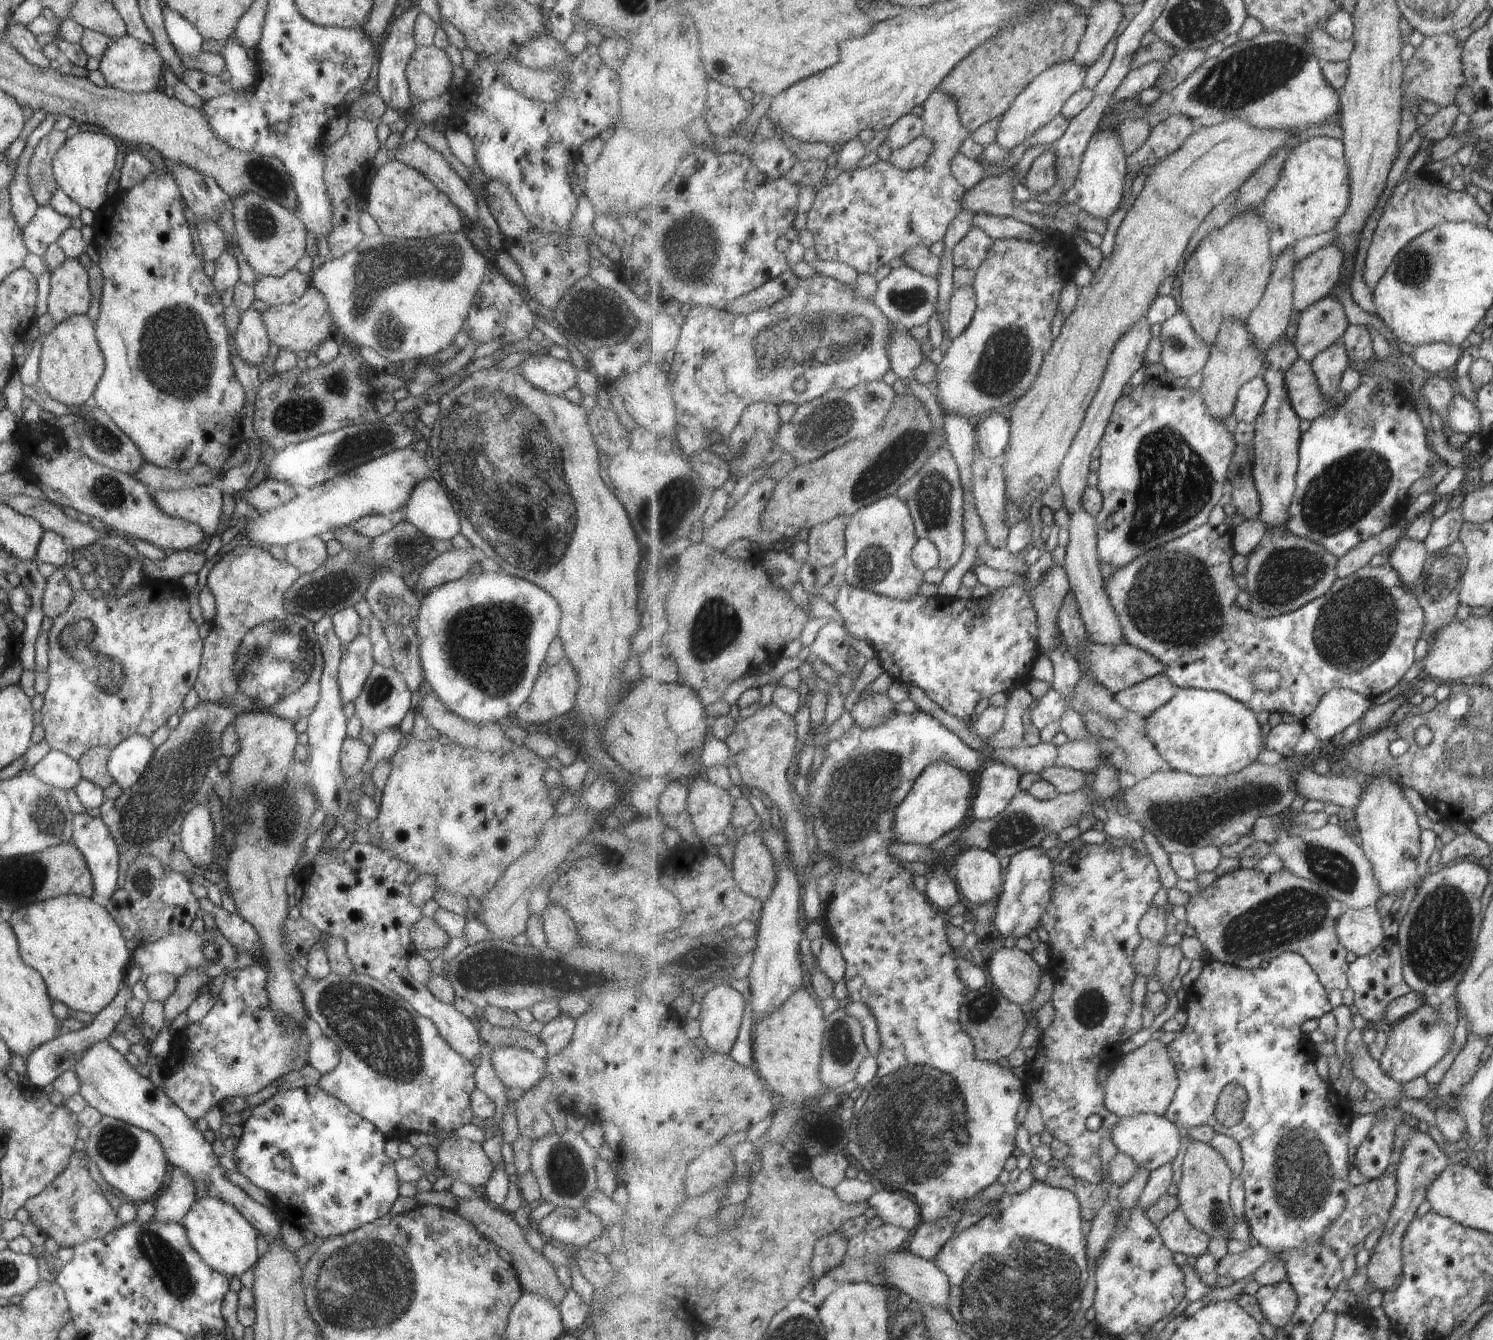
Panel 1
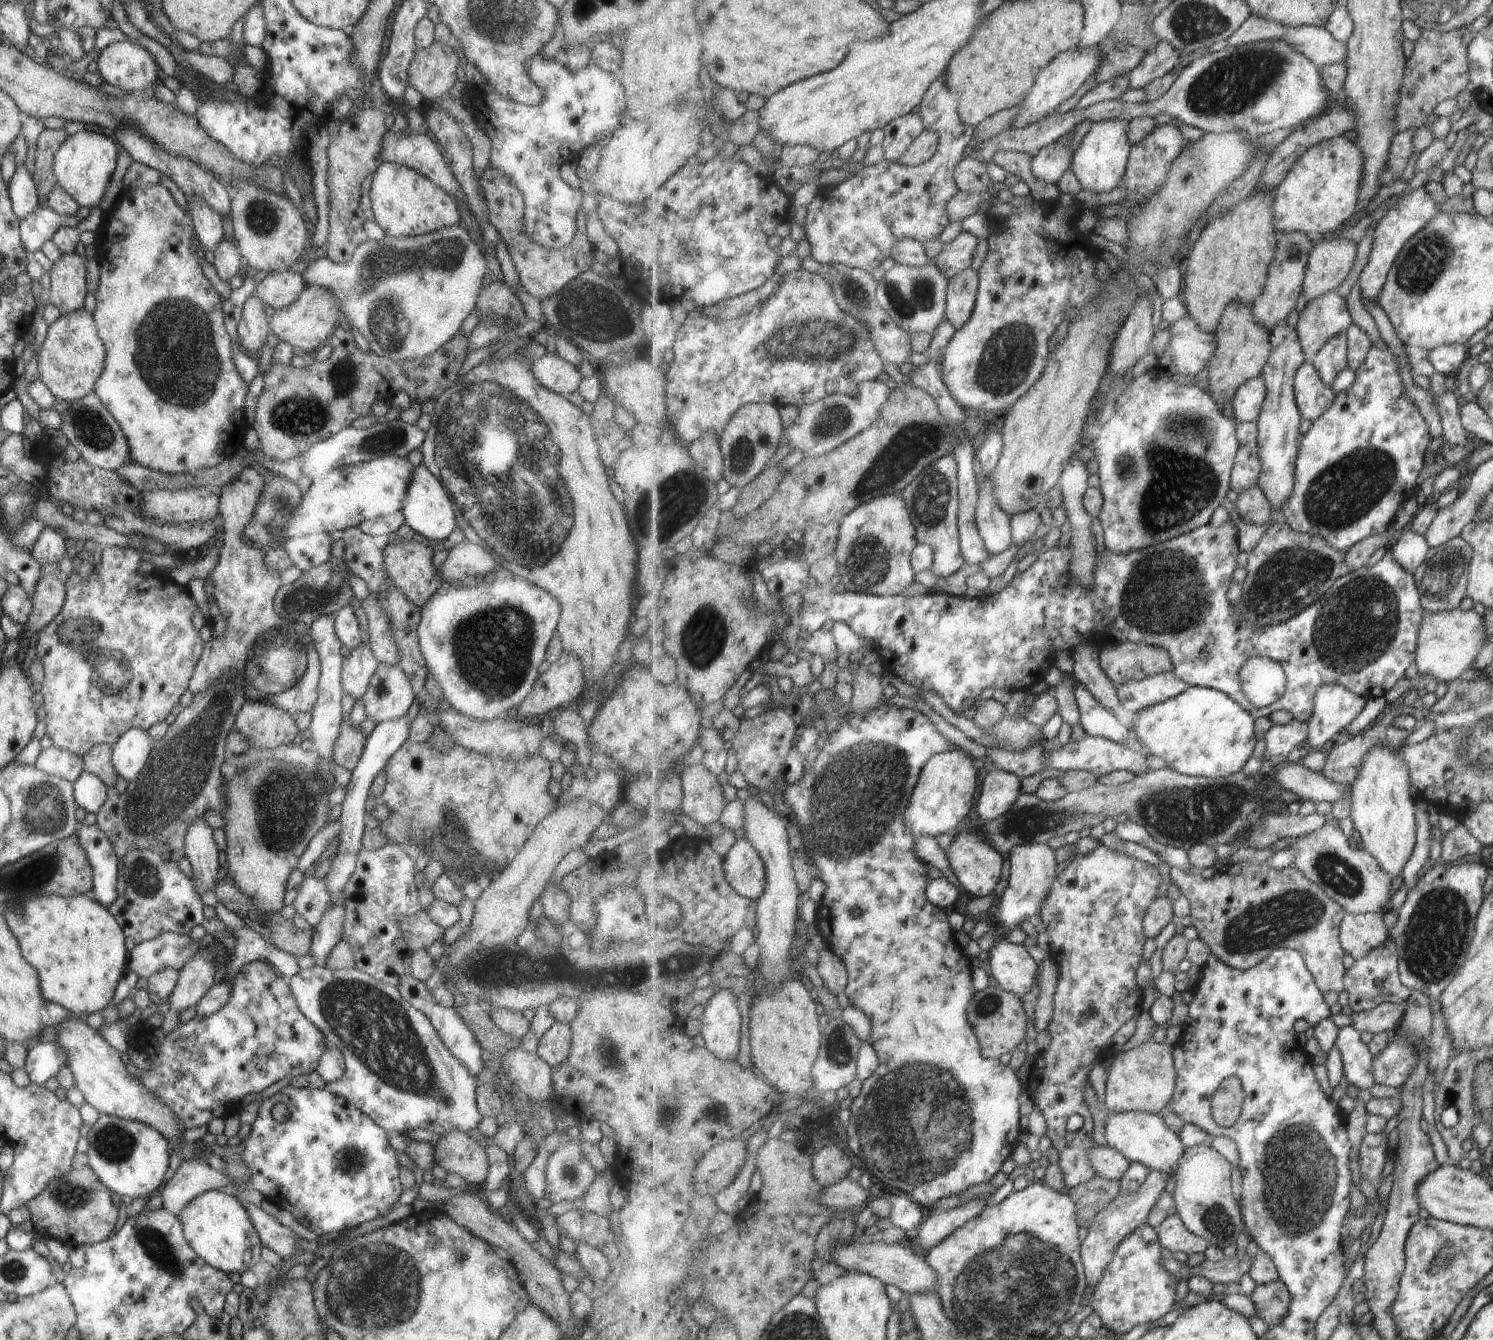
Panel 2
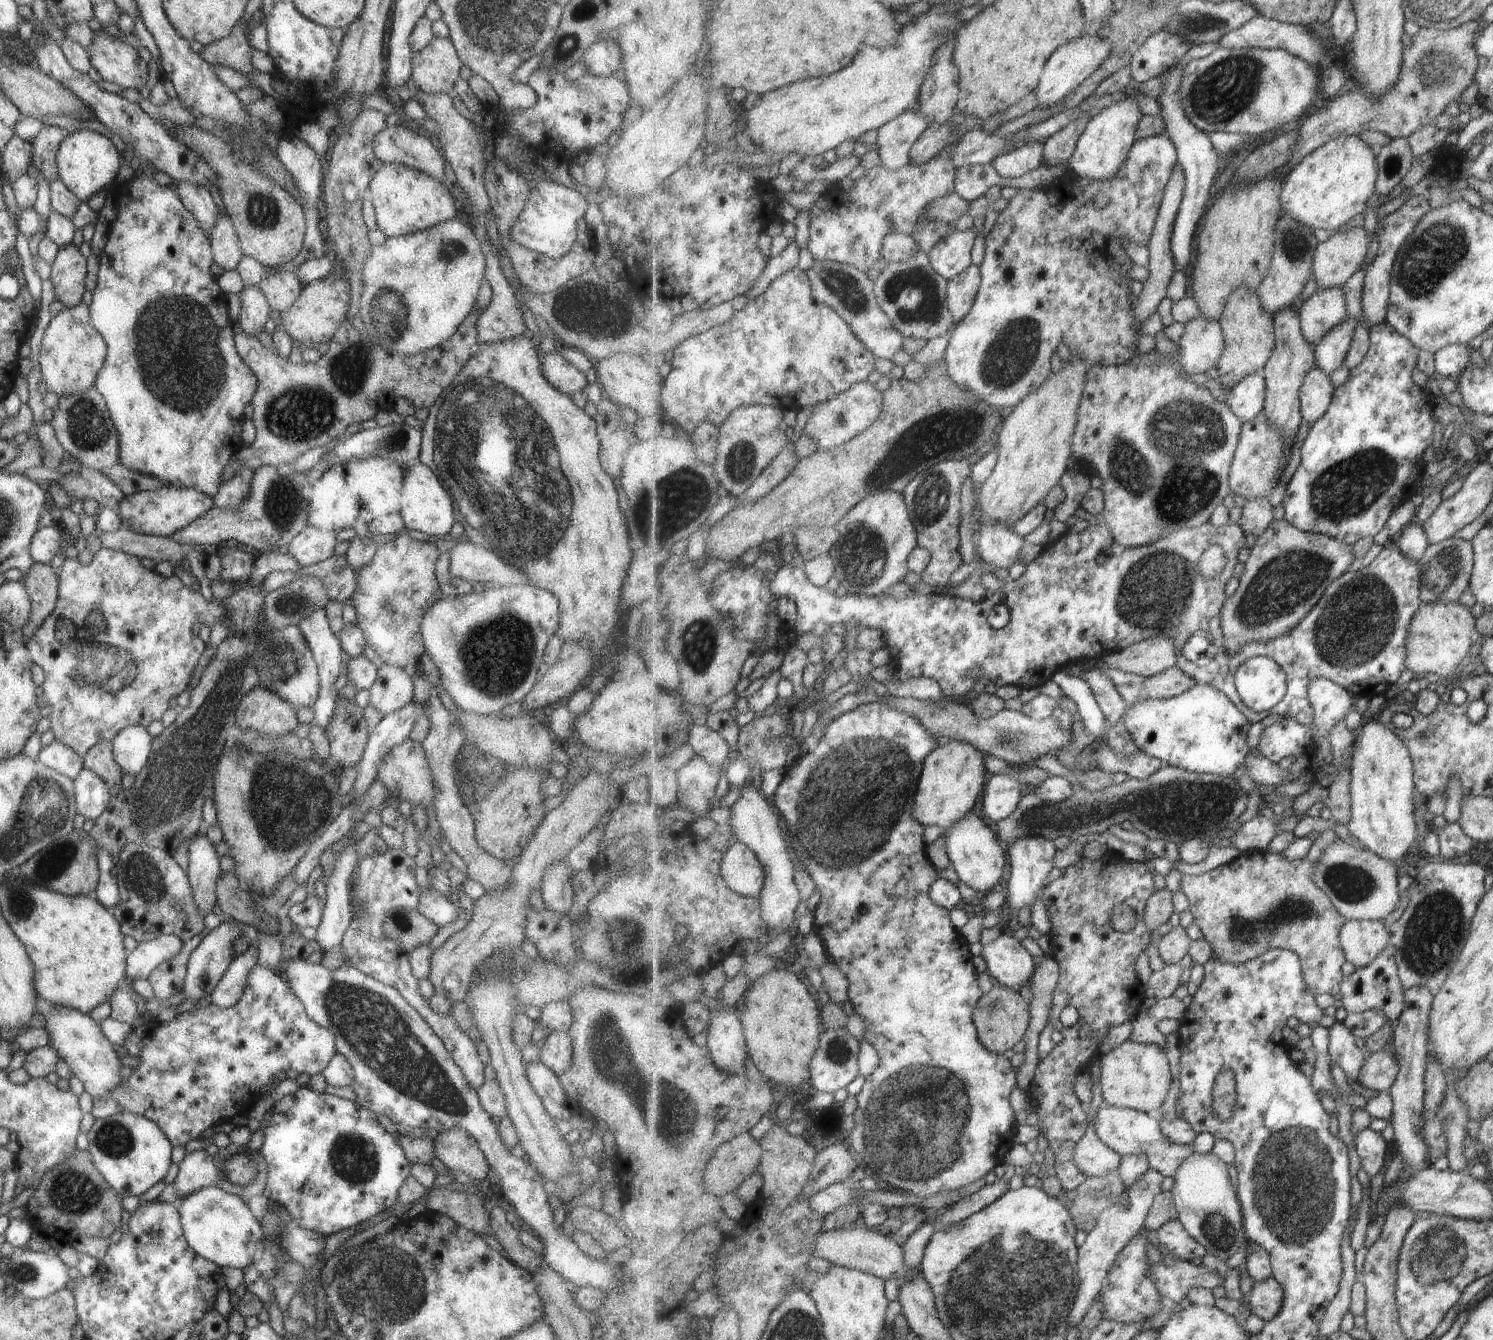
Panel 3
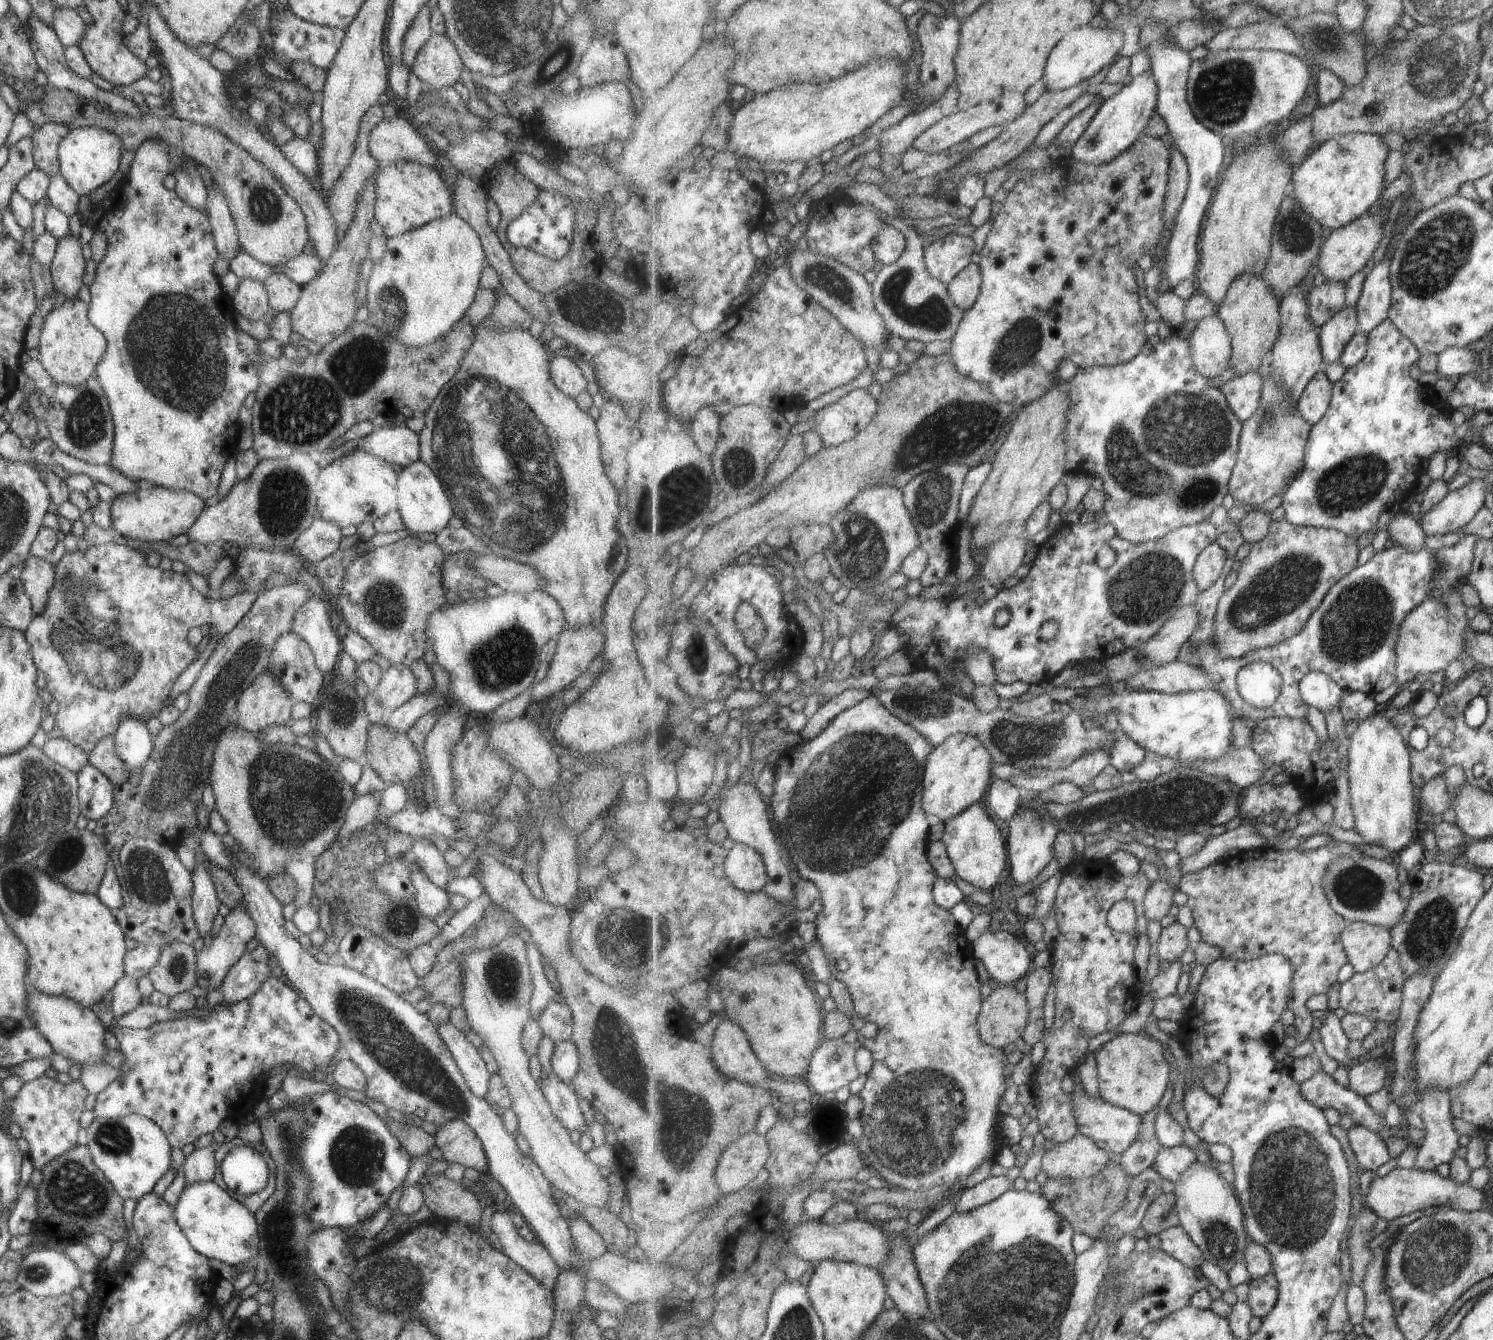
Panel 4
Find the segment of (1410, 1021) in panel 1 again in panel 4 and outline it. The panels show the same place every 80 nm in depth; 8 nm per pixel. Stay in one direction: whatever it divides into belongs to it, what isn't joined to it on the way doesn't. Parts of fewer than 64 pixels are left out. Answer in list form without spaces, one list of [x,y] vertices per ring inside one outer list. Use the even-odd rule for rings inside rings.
[[[1378,1057],[1363,1064],[1357,1063],[1348,1070],[1349,1080],[1346,1088],[1366,1097],[1388,1087],[1387,1065],[1385,1060]]]

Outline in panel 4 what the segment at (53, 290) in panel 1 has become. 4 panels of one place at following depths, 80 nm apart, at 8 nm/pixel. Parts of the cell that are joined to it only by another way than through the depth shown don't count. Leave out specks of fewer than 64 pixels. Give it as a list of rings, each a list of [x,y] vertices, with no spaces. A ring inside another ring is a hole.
[[[69,234],[56,241],[56,251],[49,264],[51,283],[66,299],[76,297],[82,285],[84,264],[79,237]]]

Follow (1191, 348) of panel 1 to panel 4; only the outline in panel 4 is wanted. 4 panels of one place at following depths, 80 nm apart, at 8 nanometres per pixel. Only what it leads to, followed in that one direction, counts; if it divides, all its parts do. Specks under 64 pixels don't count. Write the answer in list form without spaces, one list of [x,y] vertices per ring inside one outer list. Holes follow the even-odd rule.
[[[1201,319],[1188,338],[1190,340],[1196,371],[1209,378],[1217,378],[1230,368],[1232,340],[1223,319]]]

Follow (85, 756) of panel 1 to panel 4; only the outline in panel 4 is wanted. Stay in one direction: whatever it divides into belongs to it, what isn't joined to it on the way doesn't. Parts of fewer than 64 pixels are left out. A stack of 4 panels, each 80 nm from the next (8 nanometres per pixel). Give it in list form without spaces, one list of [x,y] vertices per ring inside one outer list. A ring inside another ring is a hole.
[[[104,736],[88,752],[88,762],[95,765],[114,785],[125,782],[129,776],[129,768],[117,756],[114,747],[114,737]]]

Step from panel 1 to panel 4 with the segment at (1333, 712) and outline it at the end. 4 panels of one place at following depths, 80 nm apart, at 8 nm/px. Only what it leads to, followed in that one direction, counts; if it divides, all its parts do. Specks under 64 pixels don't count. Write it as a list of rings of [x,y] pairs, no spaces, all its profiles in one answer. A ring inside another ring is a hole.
[[[1310,672],[1300,684],[1302,699],[1323,714],[1333,709],[1341,709],[1344,688],[1330,676],[1322,672]]]

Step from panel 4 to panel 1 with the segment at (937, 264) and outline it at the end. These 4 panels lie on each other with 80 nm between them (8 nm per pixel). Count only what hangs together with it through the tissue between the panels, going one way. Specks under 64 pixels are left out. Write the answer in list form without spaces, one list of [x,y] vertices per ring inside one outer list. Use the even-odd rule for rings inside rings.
[[[971,229],[951,249],[953,266],[977,272],[993,243],[994,239],[983,230]]]

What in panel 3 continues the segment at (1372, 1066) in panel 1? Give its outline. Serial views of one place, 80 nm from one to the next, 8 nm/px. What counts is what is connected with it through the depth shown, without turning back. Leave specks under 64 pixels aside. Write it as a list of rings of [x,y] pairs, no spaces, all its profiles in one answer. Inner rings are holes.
[[[1337,1021],[1329,1028],[1330,1032],[1330,1056],[1349,1078],[1354,1081],[1360,1079],[1360,1072],[1368,1052],[1363,1052],[1355,1044],[1355,1035],[1341,1021]]]

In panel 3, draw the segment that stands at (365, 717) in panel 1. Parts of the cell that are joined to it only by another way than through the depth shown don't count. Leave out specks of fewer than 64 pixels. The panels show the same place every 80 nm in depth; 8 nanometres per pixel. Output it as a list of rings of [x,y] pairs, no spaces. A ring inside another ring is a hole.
[[[385,664],[376,670],[375,680],[368,688],[368,704],[382,715],[389,714],[411,701],[412,690],[409,671]]]

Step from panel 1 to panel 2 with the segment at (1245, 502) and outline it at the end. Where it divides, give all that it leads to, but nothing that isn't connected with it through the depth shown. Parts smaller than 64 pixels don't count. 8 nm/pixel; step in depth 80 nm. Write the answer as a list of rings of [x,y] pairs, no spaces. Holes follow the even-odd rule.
[[[1253,487],[1238,495],[1235,510],[1245,522],[1263,526],[1271,522],[1271,511],[1274,508],[1264,490]]]

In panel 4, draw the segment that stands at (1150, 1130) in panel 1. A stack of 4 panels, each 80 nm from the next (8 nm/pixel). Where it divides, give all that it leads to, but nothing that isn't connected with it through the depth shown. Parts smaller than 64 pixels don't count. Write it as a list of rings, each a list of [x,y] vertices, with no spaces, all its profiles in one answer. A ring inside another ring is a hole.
[[[1083,1091],[1082,1093],[1073,1094],[1074,1112],[1078,1121],[1079,1133],[1091,1137],[1093,1142],[1097,1143],[1108,1153],[1116,1155],[1123,1154],[1142,1134],[1142,1116],[1132,1113],[1127,1109],[1115,1106],[1102,1097],[1093,1098]],[[1179,1145],[1178,1147],[1162,1146],[1162,1151],[1157,1155],[1155,1164],[1164,1179],[1177,1184],[1187,1172],[1187,1169],[1196,1161],[1195,1152],[1187,1145]]]

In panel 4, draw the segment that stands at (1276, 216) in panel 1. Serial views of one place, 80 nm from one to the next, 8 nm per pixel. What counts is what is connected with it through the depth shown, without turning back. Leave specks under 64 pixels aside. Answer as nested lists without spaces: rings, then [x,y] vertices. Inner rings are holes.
[[[1354,132],[1328,140],[1315,148],[1300,167],[1295,168],[1289,195],[1299,201],[1312,219],[1331,232],[1346,227],[1366,215],[1387,188],[1389,151],[1377,133]]]

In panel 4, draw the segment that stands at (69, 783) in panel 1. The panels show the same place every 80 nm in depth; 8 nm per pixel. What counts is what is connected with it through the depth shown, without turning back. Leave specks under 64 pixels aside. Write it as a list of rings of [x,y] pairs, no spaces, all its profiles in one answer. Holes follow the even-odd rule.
[[[61,737],[47,738],[41,747],[49,760],[75,774],[88,762],[88,753]]]

